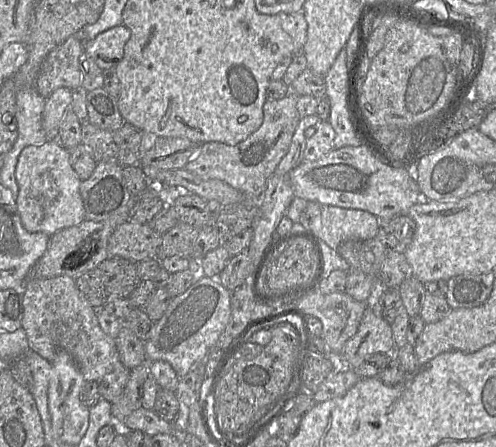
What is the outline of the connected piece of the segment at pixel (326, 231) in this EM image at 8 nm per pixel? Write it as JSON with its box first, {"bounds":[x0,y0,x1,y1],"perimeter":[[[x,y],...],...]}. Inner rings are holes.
{"bounds":[319,206,379,249],"perimeter":[[[322,206],[319,240],[337,249],[348,240],[369,240],[377,235],[379,219],[370,212],[336,206]]]}

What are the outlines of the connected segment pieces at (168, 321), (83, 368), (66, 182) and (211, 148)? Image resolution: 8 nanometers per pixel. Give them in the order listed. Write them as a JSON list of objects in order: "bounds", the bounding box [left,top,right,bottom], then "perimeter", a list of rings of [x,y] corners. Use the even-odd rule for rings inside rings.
[{"bounds":[144,275,231,377],"perimeter":[[[203,275],[182,294],[171,299],[165,313],[146,336],[144,349],[147,361],[168,362],[177,375],[184,377],[197,362],[205,359],[226,328],[231,315],[231,292],[217,278]]]},{"bounds":[21,276,130,403],"perimeter":[[[68,276],[28,280],[22,289],[23,318],[21,328],[25,331],[29,350],[36,352],[49,361],[54,360],[59,350],[65,350],[73,358],[86,382],[96,382],[101,398],[112,403],[123,391],[130,370],[121,362],[114,338],[106,335],[98,322],[97,310],[94,309],[81,294],[75,279]]]},{"bounds":[15,141,85,237],"perimeter":[[[58,141],[25,147],[16,164],[15,178],[18,185],[17,211],[26,231],[44,233],[51,237],[85,220],[79,191],[81,180],[70,164],[69,151]]]},{"bounds":[184,92,299,199],"perimeter":[[[289,92],[278,100],[266,100],[263,104],[263,122],[246,139],[236,145],[207,142],[200,145],[196,155],[184,167],[202,179],[217,179],[240,191],[246,199],[261,198],[270,176],[287,153],[292,136],[299,122],[296,109],[298,95]]]}]

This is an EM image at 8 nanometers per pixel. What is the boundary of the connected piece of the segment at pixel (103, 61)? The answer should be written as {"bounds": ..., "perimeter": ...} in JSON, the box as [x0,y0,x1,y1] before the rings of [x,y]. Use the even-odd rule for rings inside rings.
{"bounds":[84,24,130,70],"perimeter":[[[123,24],[110,28],[84,42],[84,52],[101,70],[115,68],[123,58],[130,30]]]}

